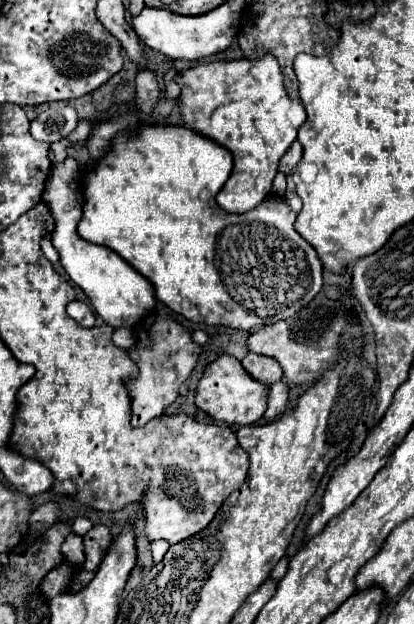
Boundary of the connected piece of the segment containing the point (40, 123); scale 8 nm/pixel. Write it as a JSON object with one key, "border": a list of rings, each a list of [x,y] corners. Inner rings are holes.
{"border":[[[58,108],[58,110],[48,110],[30,124],[30,132],[34,140],[38,142],[58,142],[60,138],[68,136],[74,128],[78,126],[78,114],[74,108]]]}

